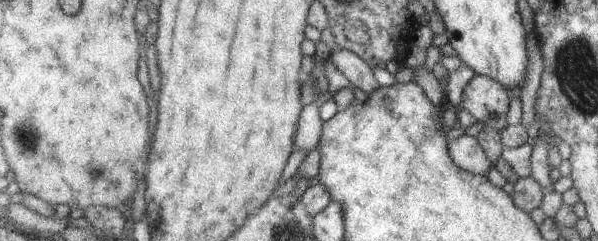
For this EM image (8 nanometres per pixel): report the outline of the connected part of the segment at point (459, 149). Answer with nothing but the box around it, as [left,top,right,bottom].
[447,134,492,176]

